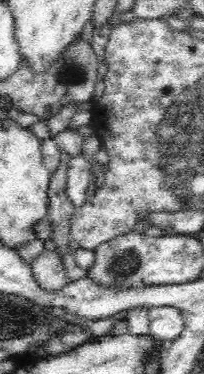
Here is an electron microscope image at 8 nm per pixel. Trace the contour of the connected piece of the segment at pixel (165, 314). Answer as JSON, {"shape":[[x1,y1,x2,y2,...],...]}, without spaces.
{"shape":[[172,306,150,308,148,314,152,338,164,344,177,339,185,328,181,312]]}

